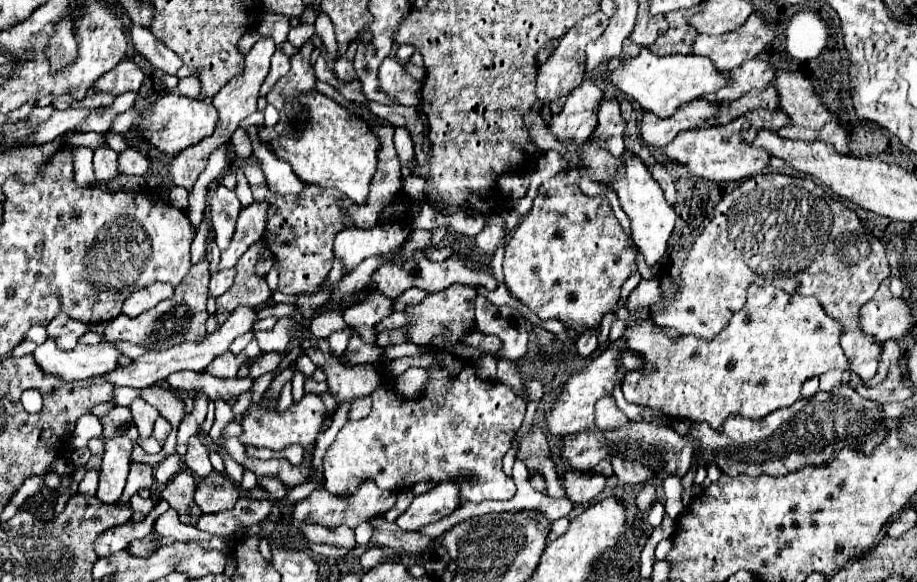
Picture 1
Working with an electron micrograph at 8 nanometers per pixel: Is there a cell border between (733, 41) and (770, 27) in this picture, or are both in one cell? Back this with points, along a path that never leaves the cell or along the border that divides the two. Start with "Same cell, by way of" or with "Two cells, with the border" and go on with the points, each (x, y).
Same cell, by way of (750, 29)

